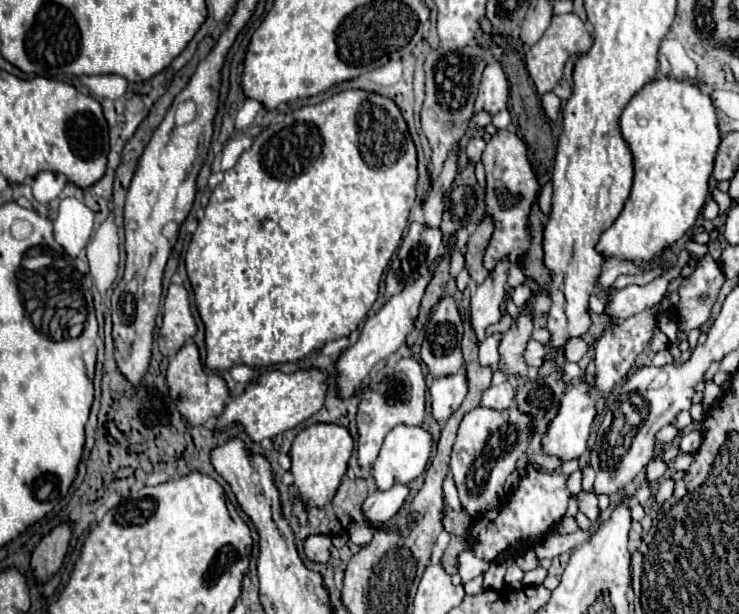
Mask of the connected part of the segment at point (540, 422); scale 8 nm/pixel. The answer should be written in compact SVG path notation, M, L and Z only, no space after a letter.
M544 361L534 379L526 379L516 387L516 405L520 411L532 415L532 437L546 435L550 421L558 413L560 397L564 395L564 373L556 361Z

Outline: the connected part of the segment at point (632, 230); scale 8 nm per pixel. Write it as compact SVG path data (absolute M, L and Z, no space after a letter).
M658 75L630 99L620 117L620 131L634 157L634 183L622 213L596 247L604 257L652 261L696 223L706 203L708 179L722 141L718 117L712 97L698 83Z

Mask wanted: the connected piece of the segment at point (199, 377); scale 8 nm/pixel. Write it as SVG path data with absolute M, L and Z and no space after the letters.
M194 341L186 343L176 353L176 357L170 361L166 381L170 387L170 395L178 405L178 411L190 421L190 425L202 425L202 423L214 421L218 415L222 415L222 411L226 407L226 399L230 397L228 383L220 375L204 371L202 361L200 361L200 353L198 353L198 347Z

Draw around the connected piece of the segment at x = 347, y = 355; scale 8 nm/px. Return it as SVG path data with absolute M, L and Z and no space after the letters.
M430 267L426 275L418 277L418 281L414 281L414 285L406 285L406 289L402 289L402 293L390 297L390 301L374 317L370 317L364 323L358 343L352 345L352 347L348 347L340 355L340 359L336 363L336 371L338 371L336 381L338 381L338 387L340 387L342 397L350 397L360 387L360 383L370 373L370 369L378 361L382 361L384 357L388 357L394 351L398 351L398 347L406 341L406 335L414 329L414 321L416 321L416 315L418 315L420 299L422 299L424 291L426 291L426 285L430 283L430 277L434 277L434 267Z

